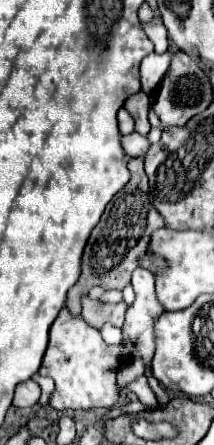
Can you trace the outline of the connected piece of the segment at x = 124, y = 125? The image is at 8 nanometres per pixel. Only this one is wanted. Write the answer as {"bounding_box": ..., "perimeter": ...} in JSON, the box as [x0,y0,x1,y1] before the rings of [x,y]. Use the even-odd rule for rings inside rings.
{"bounding_box":[117,107,134,135],"perimeter":[[[124,107],[118,111],[117,118],[119,130],[122,135],[128,135],[134,131],[134,120]]]}

